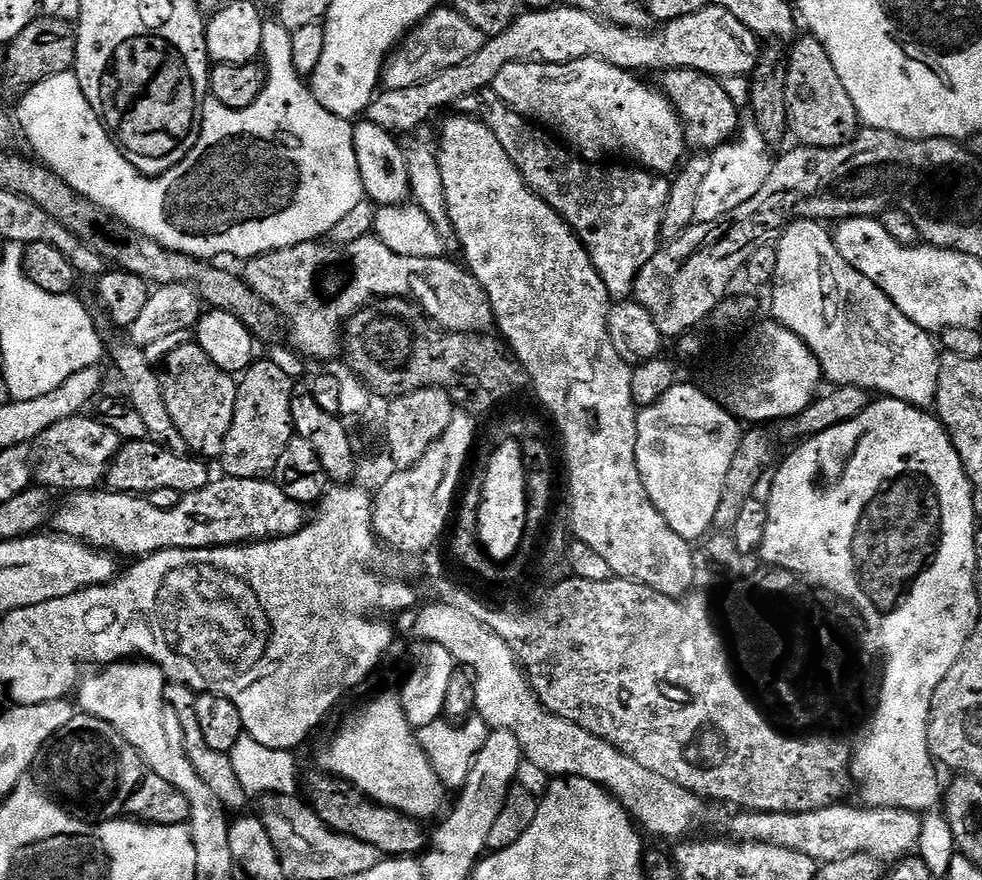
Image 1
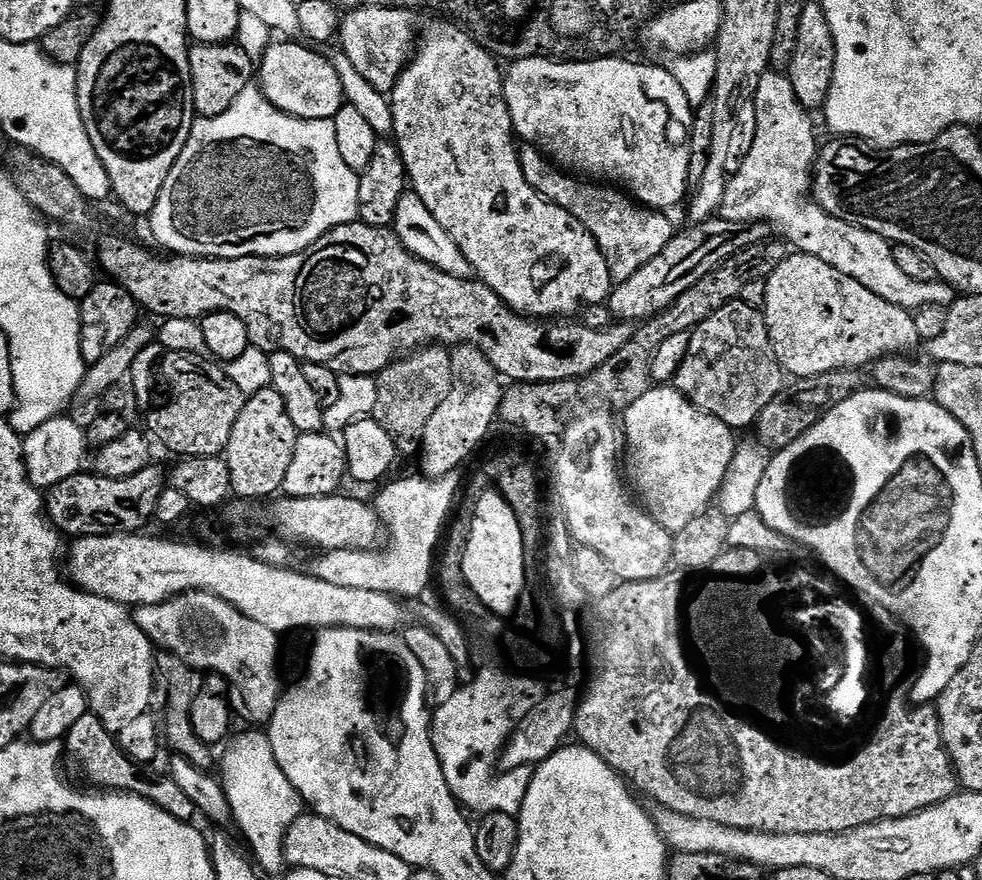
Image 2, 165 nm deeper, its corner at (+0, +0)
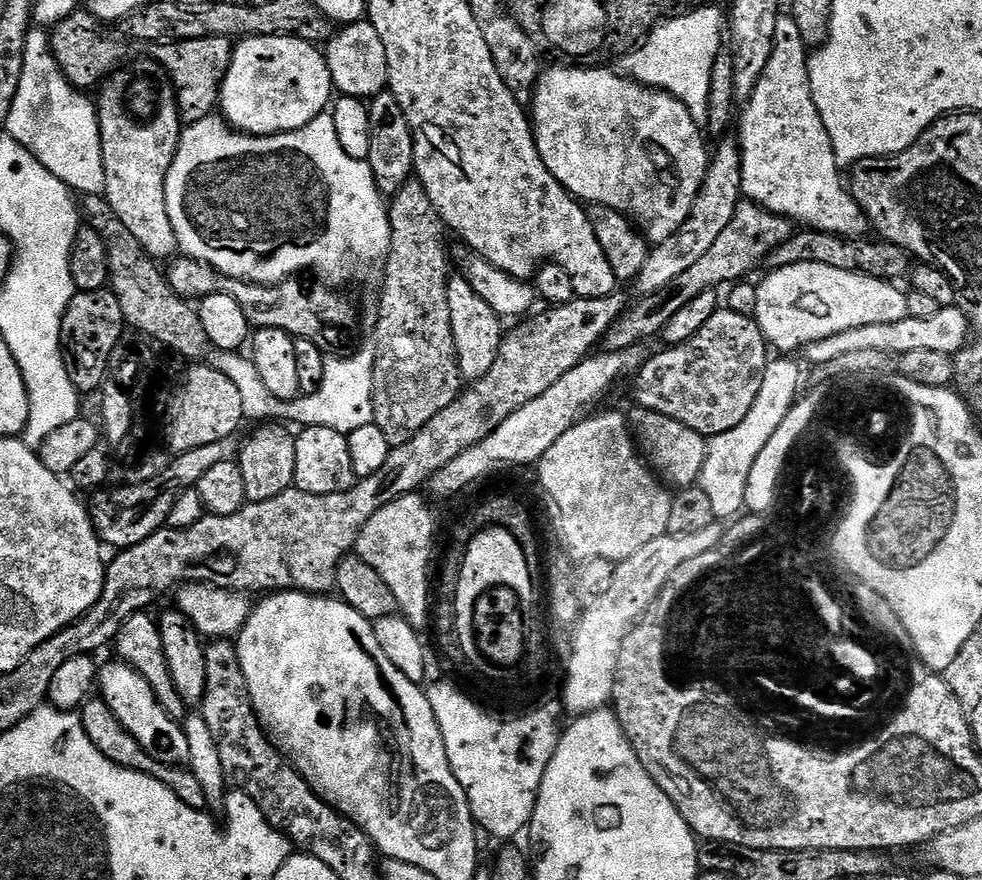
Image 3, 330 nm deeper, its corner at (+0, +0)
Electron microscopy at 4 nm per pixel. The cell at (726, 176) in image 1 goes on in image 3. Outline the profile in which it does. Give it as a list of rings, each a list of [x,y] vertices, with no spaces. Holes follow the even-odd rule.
[[[781,14],[776,17],[776,29],[774,30],[774,38],[772,39],[772,53],[766,62],[766,68],[762,70],[762,74],[754,86],[752,95],[747,97],[745,104],[748,105],[745,106],[744,112],[742,108],[742,111],[738,116],[738,126],[740,124],[738,141],[741,158],[741,193],[743,193],[751,203],[759,204],[760,207],[766,209],[767,212],[785,216],[787,220],[791,220],[797,225],[803,226],[805,229],[823,230],[840,234],[847,229],[844,227],[847,226],[848,220],[842,213],[836,212],[836,204],[834,201],[828,200],[828,196],[835,194],[836,187],[840,184],[840,172],[842,172],[842,168],[841,165],[836,163],[836,155],[834,154],[834,150],[830,147],[830,134],[822,122],[818,106],[814,106],[814,98],[812,97],[812,91],[810,90],[810,78],[808,77],[810,48],[807,48],[807,46],[804,45],[804,36],[806,37],[805,29],[801,28],[800,23],[798,23],[791,14]]]

